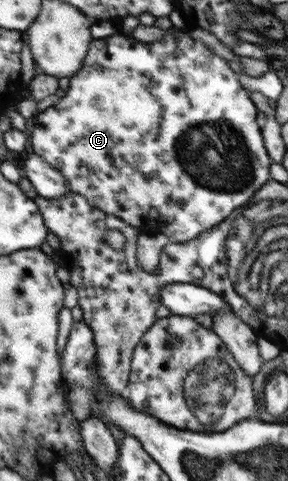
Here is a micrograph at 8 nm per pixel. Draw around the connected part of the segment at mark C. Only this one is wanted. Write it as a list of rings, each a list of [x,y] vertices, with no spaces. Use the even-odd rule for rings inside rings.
[[[171,26],[160,40],[149,43],[121,34],[92,39],[88,56],[84,58],[80,69],[69,77],[65,95],[41,106],[34,114],[35,123],[29,135],[29,142],[31,142],[32,152],[52,166],[67,181],[67,187],[71,193],[79,194],[101,212],[119,218],[140,232],[163,234],[172,243],[185,243],[205,230],[219,225],[235,208],[245,204],[253,196],[253,192],[259,190],[269,180],[267,168],[271,160],[267,158],[263,148],[261,132],[255,122],[255,112],[257,110],[253,108],[253,103],[247,98],[245,90],[237,82],[236,74],[229,69],[228,63],[212,53],[201,41],[191,39],[186,29],[180,30]]]

